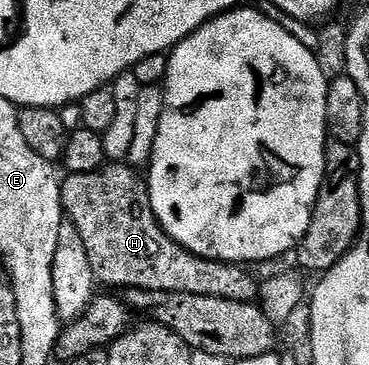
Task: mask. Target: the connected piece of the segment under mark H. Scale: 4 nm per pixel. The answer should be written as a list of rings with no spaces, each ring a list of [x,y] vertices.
[[[112,162],[110,165],[104,165],[100,171],[93,173],[77,173],[76,175],[67,175],[62,180],[63,189],[63,213],[64,216],[73,224],[77,225],[77,233],[81,233],[81,241],[85,241],[85,253],[89,253],[89,265],[93,269],[96,280],[100,284],[108,283],[111,287],[119,287],[118,289],[126,289],[136,287],[137,289],[149,289],[150,291],[164,291],[165,293],[197,293],[198,295],[208,295],[209,297],[225,297],[229,301],[241,301],[249,303],[258,300],[260,280],[257,281],[250,275],[246,266],[238,263],[218,263],[216,259],[203,259],[199,255],[194,255],[185,250],[181,245],[177,245],[177,241],[173,241],[163,232],[163,226],[157,221],[157,217],[153,213],[153,205],[151,204],[151,192],[148,184],[145,182],[138,170],[130,165],[124,165],[122,162]]]

